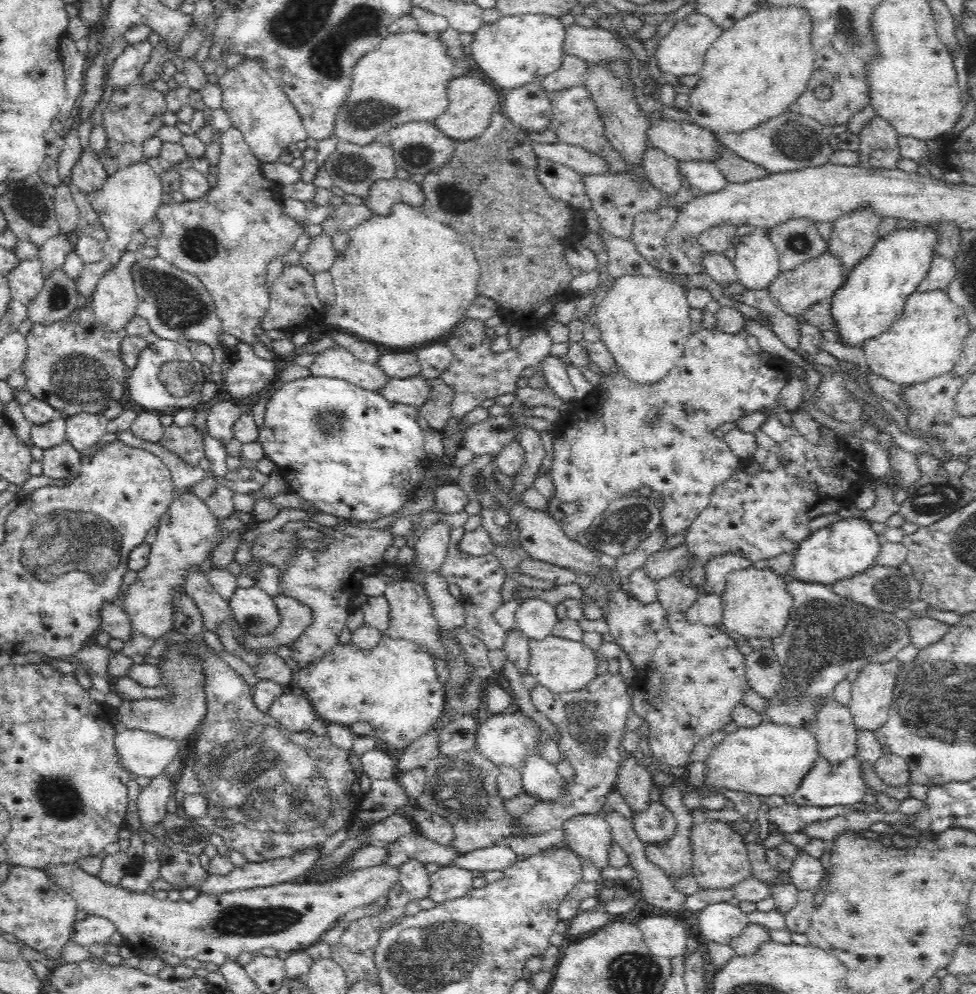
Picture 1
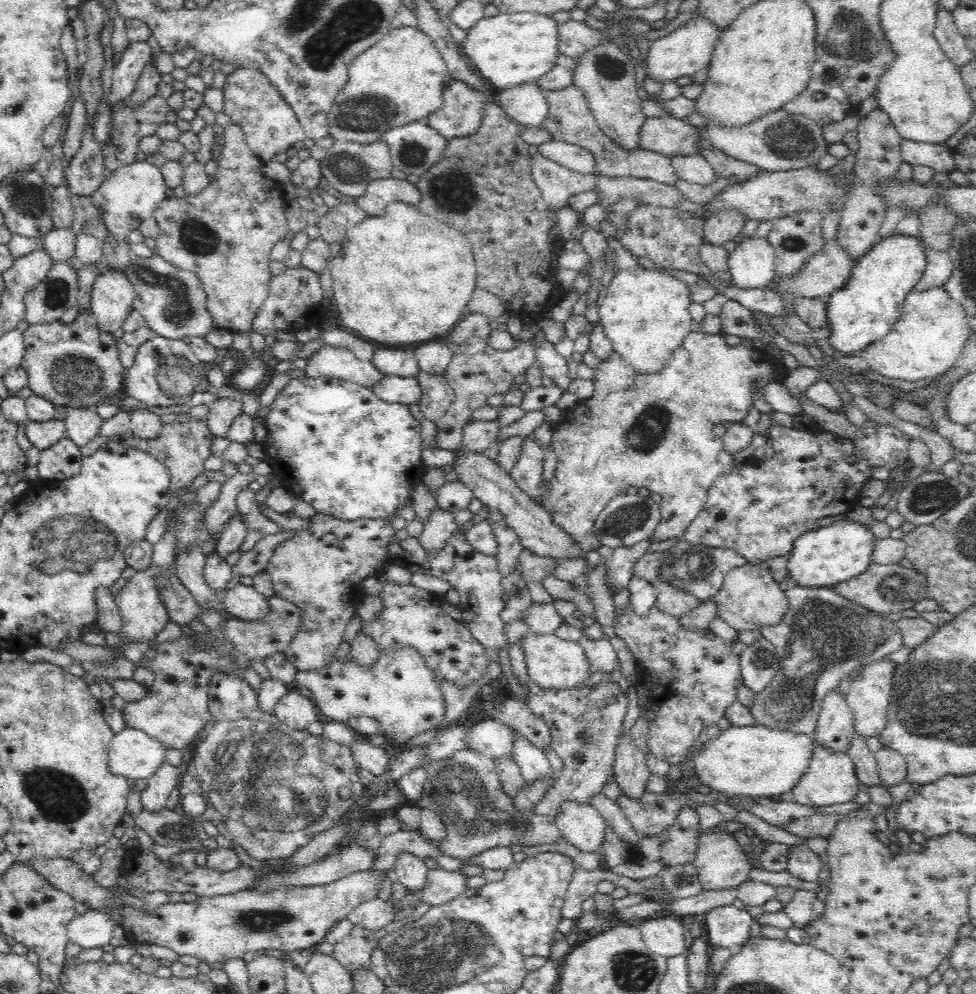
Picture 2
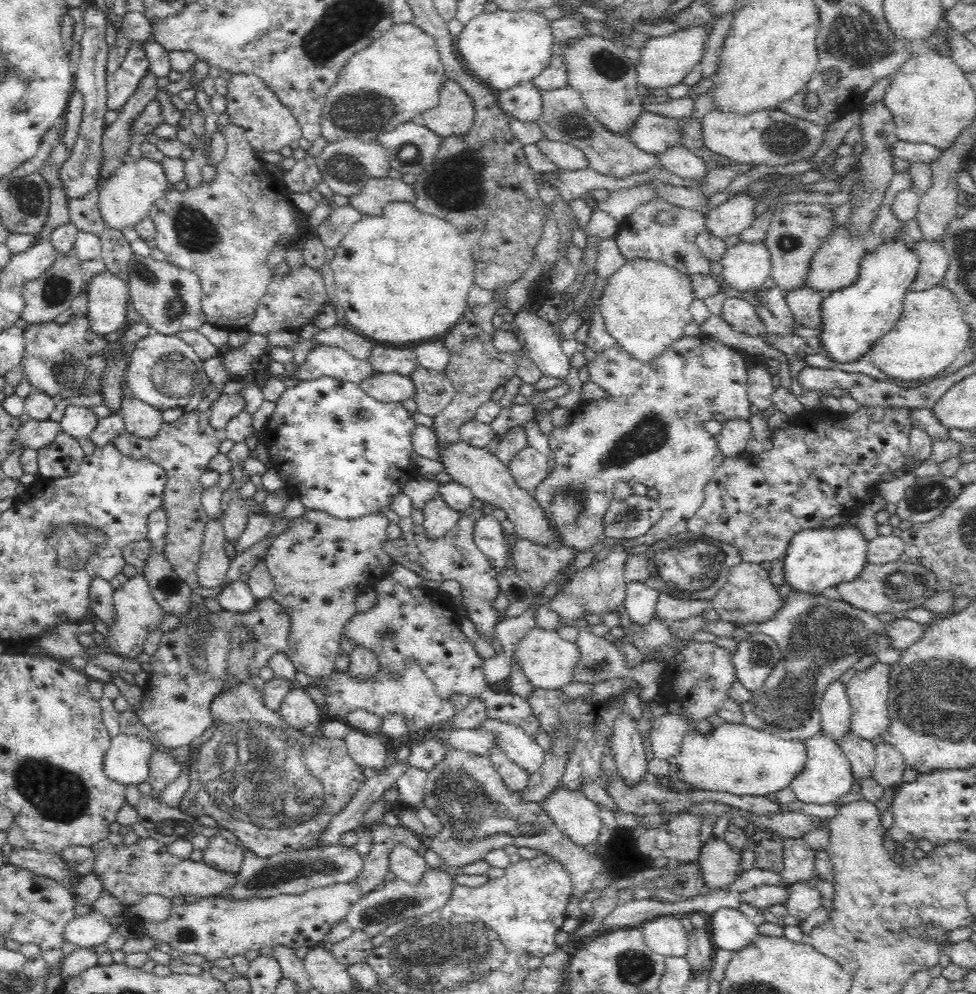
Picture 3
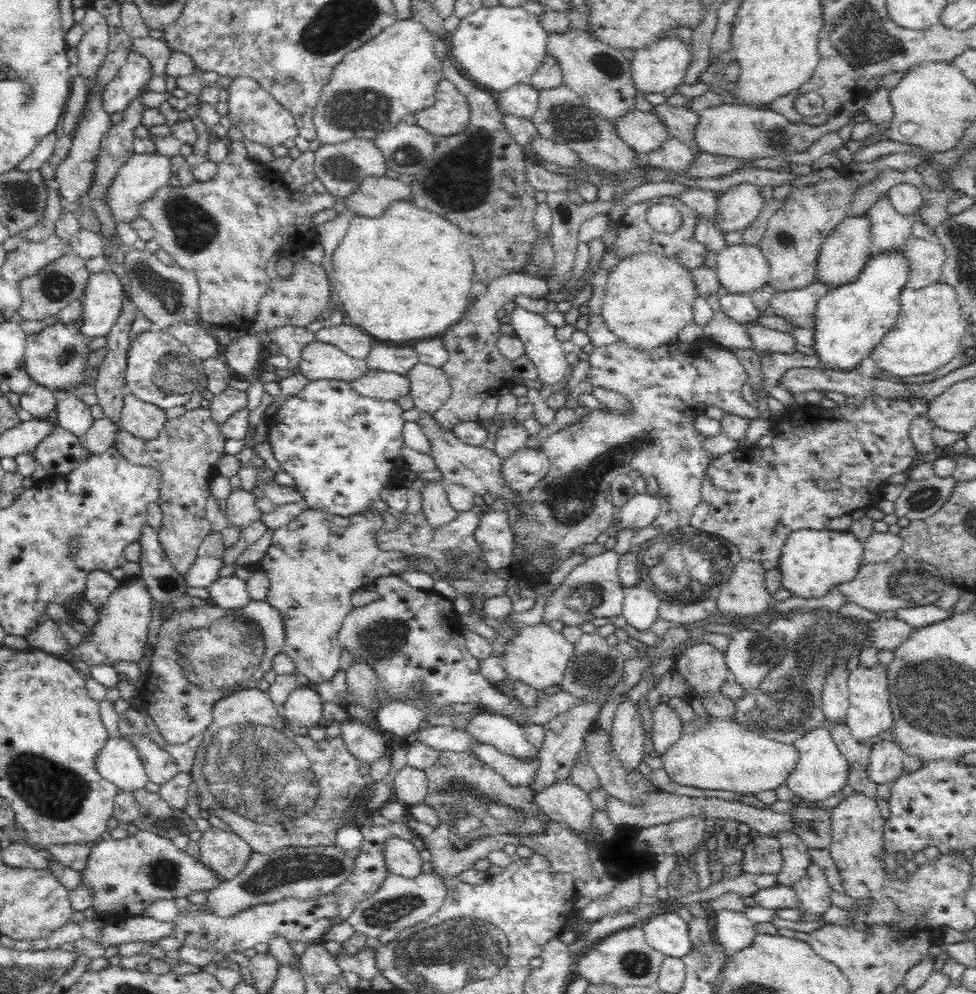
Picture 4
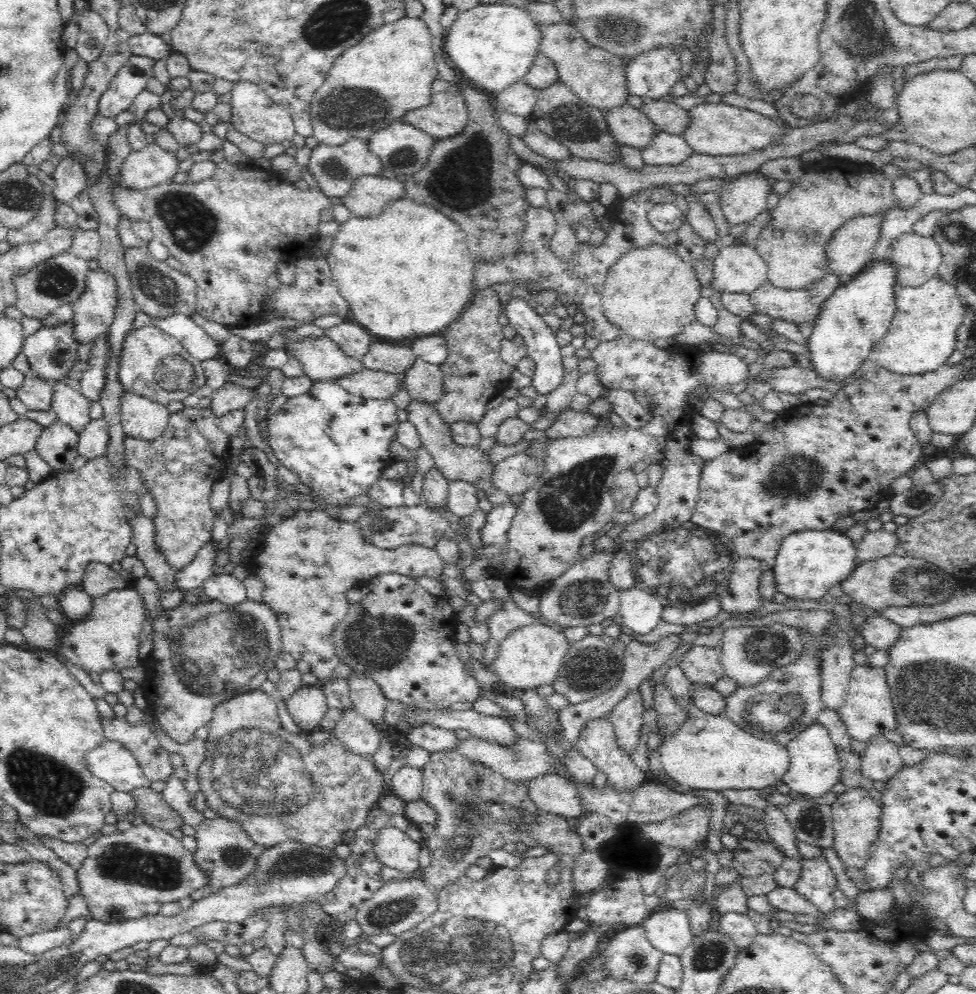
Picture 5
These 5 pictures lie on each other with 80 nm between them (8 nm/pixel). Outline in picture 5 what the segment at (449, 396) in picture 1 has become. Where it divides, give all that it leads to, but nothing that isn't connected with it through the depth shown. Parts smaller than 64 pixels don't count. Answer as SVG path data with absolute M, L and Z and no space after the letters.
M418 359L402 378L410 397L418 403L436 405L445 394L444 376L438 365Z

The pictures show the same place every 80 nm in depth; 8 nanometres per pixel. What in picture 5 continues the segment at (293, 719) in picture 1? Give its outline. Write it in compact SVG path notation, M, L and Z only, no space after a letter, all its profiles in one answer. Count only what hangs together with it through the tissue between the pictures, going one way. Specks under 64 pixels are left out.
M320 685L297 690L286 701L288 712L304 733L317 730L329 706Z

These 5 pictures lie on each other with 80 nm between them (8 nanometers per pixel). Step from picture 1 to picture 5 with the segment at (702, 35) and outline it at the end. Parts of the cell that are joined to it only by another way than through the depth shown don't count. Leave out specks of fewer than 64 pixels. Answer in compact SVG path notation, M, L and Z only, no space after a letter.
M661 46L641 52L627 62L626 87L632 95L658 100L680 82L680 68L680 53L672 47Z

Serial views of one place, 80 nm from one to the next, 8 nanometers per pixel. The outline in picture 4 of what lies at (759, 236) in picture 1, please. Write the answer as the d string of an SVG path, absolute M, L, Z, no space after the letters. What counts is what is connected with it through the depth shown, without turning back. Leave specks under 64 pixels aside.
M727 244L716 261L720 286L729 293L750 295L768 283L770 267L759 245Z

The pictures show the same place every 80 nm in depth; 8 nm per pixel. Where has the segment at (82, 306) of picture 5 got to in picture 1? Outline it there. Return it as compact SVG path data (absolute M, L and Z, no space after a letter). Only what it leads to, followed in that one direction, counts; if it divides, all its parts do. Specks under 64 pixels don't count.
M124 251L96 285L91 296L91 308L105 329L118 333L137 316L138 297L132 278L132 266L139 257L137 252Z

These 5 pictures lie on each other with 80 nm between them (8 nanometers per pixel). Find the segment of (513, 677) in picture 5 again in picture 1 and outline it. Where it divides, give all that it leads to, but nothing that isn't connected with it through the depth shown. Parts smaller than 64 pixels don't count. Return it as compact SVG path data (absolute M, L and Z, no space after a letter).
M546 636L544 640L530 640L529 676L536 684L549 688L554 694L582 690L598 676L598 659L594 650L582 641Z

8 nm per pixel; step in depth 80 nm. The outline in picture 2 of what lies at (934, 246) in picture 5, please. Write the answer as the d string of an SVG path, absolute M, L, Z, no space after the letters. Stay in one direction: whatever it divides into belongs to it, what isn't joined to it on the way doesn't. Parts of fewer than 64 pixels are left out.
M924 247L924 253L926 253L926 270L914 286L913 290L916 292L922 292L934 287L944 287L954 270L954 263L948 251Z

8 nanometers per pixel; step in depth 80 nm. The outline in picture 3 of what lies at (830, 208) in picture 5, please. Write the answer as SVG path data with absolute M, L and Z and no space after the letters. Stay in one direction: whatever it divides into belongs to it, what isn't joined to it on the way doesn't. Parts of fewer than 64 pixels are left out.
M799 202L788 204L770 215L769 228L763 241L770 251L770 277L776 286L789 291L804 286L812 257L834 227L832 212L832 209L826 209L820 203Z

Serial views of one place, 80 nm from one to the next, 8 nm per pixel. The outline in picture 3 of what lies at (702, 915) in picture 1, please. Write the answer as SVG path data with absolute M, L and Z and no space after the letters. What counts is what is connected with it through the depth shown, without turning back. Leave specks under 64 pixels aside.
M719 908L710 915L712 941L724 950L739 951L759 935L756 927L738 909Z

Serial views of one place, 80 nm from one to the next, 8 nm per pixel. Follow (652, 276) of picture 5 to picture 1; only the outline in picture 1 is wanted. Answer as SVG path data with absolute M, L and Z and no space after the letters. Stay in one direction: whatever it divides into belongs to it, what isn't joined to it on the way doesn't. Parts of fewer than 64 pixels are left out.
M626 274L609 284L605 297L597 307L597 328L600 329L602 343L608 347L616 365L630 381L644 386L657 384L681 360L686 344L693 334L692 320L689 316L691 309L685 294L686 288L679 283L662 277L642 276L641 274Z

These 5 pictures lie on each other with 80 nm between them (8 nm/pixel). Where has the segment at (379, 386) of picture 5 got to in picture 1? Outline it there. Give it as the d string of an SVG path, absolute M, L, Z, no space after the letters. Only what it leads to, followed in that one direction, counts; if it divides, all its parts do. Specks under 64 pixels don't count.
M419 375L413 378L392 378L380 394L394 403L421 407L428 402L432 392L429 382Z

